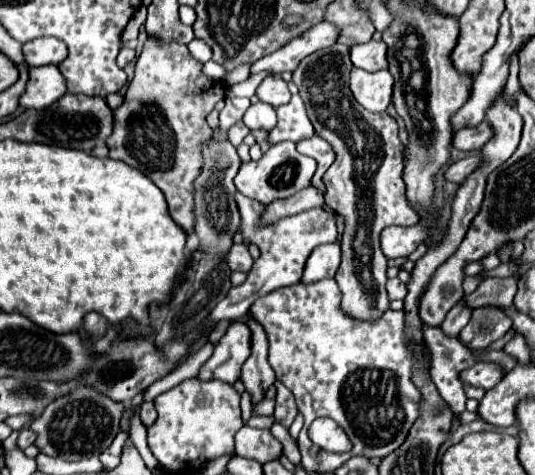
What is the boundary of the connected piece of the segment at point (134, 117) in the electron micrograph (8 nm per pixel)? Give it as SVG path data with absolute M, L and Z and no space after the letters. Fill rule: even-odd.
M149 36L141 56L135 62L135 76L127 86L125 102L113 110L115 124L113 134L107 140L109 158L121 160L139 172L143 172L167 198L169 216L185 228L185 232L193 230L193 180L201 168L201 142L211 136L211 130L205 122L205 116L215 108L219 100L225 98L225 88L219 80L213 80L203 74L203 64L195 60L185 44L175 40L159 42L157 38Z

